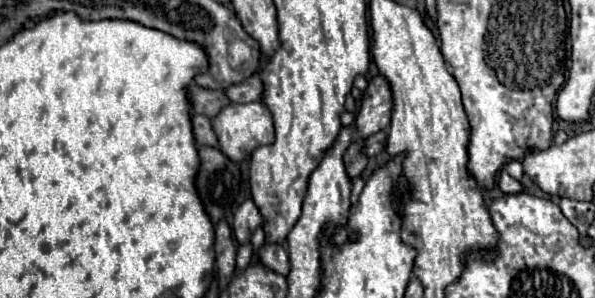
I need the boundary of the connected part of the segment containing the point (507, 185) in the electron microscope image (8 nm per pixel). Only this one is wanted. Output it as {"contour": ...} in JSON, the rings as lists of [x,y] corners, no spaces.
{"contour":[[[501,171],[497,185],[499,185],[499,189],[501,189],[503,193],[507,193],[507,195],[513,195],[513,193],[521,193],[521,191],[523,191],[523,185],[521,185],[517,179],[509,177],[507,171]]]}

